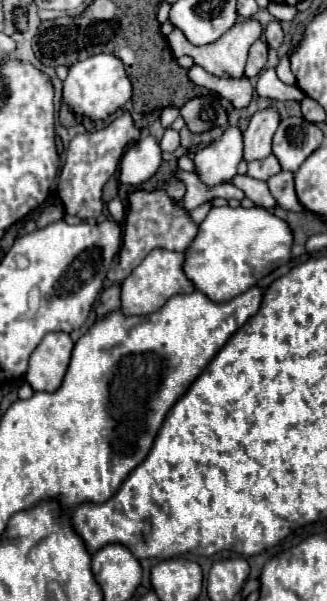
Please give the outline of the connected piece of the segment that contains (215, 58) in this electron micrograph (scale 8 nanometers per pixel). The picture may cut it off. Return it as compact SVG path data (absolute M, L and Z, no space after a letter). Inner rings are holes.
M250 19L250 21L242 21L236 23L228 33L224 33L216 43L204 45L204 47L196 47L192 45L178 29L174 29L167 37L170 49L175 57L184 55L190 56L194 59L196 65L200 65L206 73L214 75L214 77L236 77L240 79L244 75L244 67L246 67L246 59L248 59L248 49L250 45L262 35L262 27L258 21Z

